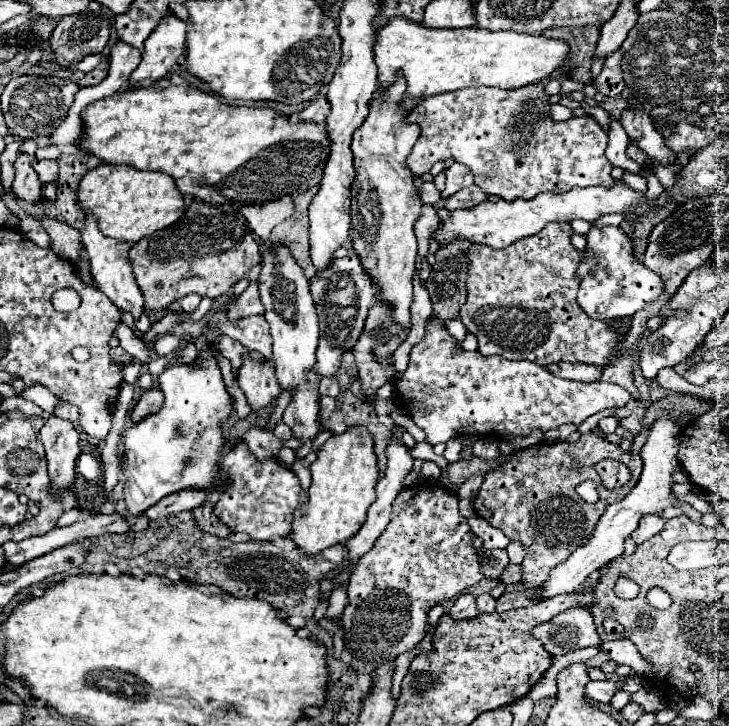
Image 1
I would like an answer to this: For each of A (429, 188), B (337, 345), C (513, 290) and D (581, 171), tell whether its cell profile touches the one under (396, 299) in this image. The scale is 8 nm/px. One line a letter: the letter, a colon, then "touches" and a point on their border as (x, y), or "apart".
A: touches (419, 196)
B: touches (365, 268)
C: apart
D: touches (415, 142)

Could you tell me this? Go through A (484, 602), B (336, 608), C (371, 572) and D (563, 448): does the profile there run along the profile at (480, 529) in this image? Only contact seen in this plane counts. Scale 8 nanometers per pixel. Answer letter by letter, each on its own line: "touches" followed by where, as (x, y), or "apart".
A: apart
B: apart
C: touches (470, 527)
D: touches (494, 526)

